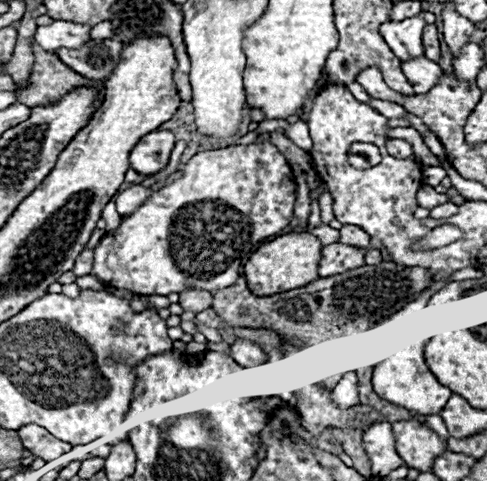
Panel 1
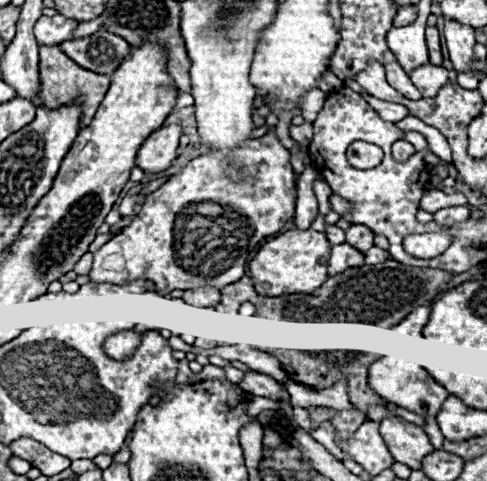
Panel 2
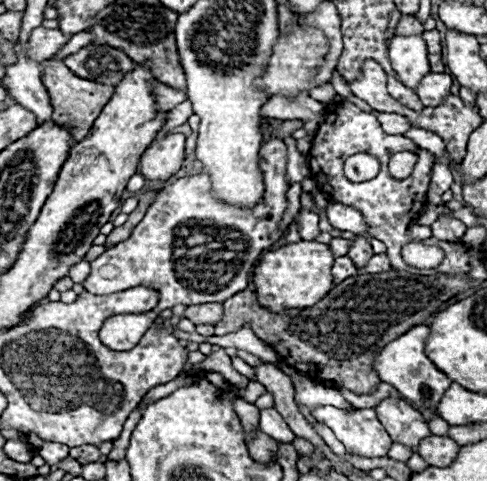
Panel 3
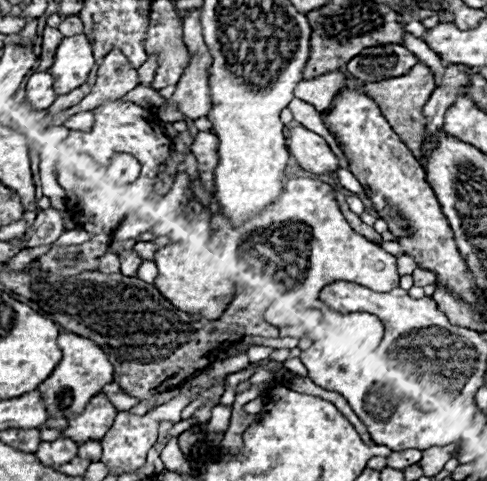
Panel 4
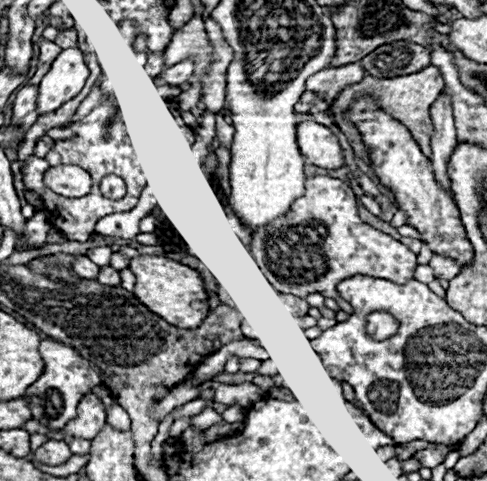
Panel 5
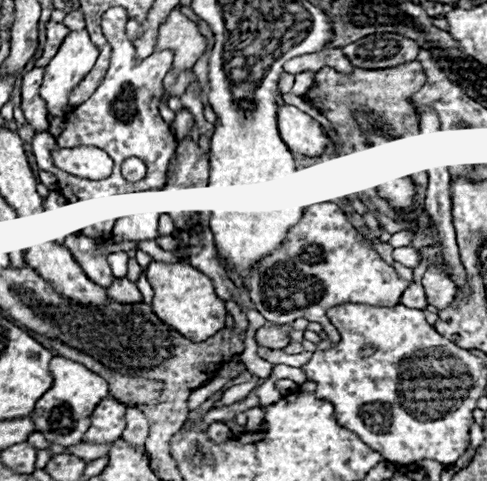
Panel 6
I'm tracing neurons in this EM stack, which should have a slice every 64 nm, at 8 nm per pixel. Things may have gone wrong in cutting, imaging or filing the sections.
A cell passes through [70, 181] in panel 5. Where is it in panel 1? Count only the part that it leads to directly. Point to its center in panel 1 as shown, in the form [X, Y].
[399, 149]

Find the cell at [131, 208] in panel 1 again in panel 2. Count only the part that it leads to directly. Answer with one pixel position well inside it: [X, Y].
[126, 207]

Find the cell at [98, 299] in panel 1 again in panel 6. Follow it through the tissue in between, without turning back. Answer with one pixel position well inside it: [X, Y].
[414, 399]

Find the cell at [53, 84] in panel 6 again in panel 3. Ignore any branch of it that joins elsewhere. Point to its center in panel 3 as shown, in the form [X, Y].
[406, 53]

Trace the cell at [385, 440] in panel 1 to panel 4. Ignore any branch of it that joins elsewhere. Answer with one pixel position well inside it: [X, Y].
[125, 448]

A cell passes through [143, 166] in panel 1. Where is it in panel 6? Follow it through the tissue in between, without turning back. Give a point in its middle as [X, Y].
[300, 132]

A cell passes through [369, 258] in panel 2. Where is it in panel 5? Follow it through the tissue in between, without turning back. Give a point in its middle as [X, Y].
[84, 268]

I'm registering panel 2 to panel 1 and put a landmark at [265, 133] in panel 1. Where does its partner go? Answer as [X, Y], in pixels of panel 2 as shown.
[269, 131]

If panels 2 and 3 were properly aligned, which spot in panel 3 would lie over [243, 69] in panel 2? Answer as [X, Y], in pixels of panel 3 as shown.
[243, 82]

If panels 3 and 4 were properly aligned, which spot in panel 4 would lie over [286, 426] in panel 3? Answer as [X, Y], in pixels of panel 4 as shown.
[204, 429]

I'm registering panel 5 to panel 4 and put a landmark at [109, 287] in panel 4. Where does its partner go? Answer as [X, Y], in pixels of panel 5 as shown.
[91, 294]

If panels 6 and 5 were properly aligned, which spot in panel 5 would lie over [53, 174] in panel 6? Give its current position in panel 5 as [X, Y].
[39, 193]

